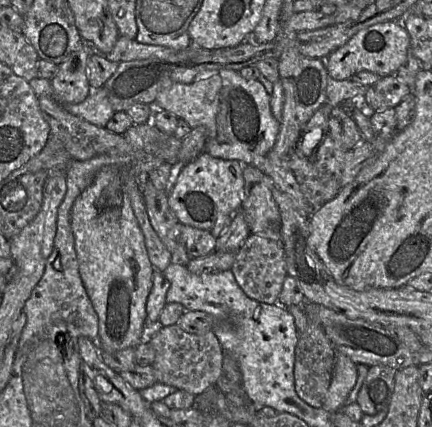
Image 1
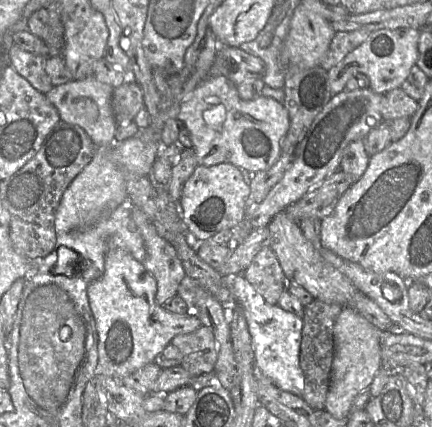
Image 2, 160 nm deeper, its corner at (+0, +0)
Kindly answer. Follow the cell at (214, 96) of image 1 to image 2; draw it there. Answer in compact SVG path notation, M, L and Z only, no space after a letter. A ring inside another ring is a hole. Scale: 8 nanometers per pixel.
M225 76L207 77L182 103L178 118L183 120L192 134L192 147L198 165L213 166L227 162L250 172L269 169L277 161L281 141L289 128L289 114L283 103L263 95L253 100L243 100L237 85Z

